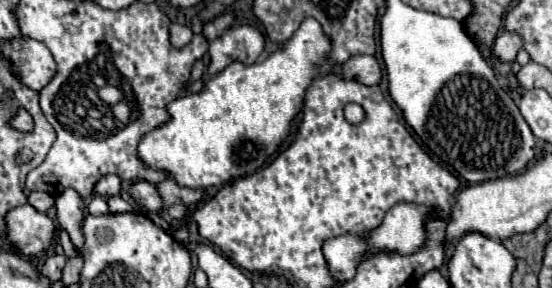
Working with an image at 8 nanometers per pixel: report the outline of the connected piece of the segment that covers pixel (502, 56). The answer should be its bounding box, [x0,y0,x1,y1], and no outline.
[492,30,522,62]

